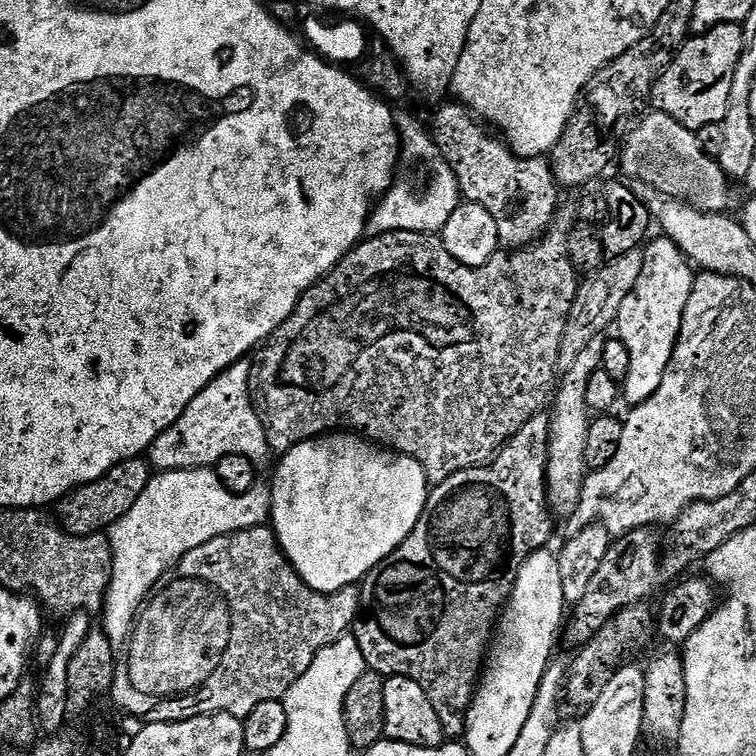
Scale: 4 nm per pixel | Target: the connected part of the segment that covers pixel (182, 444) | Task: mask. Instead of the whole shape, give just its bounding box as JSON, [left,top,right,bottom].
[146,359,270,473]

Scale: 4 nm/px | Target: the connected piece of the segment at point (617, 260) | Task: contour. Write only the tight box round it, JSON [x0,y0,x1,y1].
[561,251,644,369]

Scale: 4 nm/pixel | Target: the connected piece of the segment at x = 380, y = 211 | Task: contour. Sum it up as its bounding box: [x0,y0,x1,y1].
[367,118,462,236]

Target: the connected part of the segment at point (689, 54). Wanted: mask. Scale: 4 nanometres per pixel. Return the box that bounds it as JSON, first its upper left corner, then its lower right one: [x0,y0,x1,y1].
[652,24,744,130]

